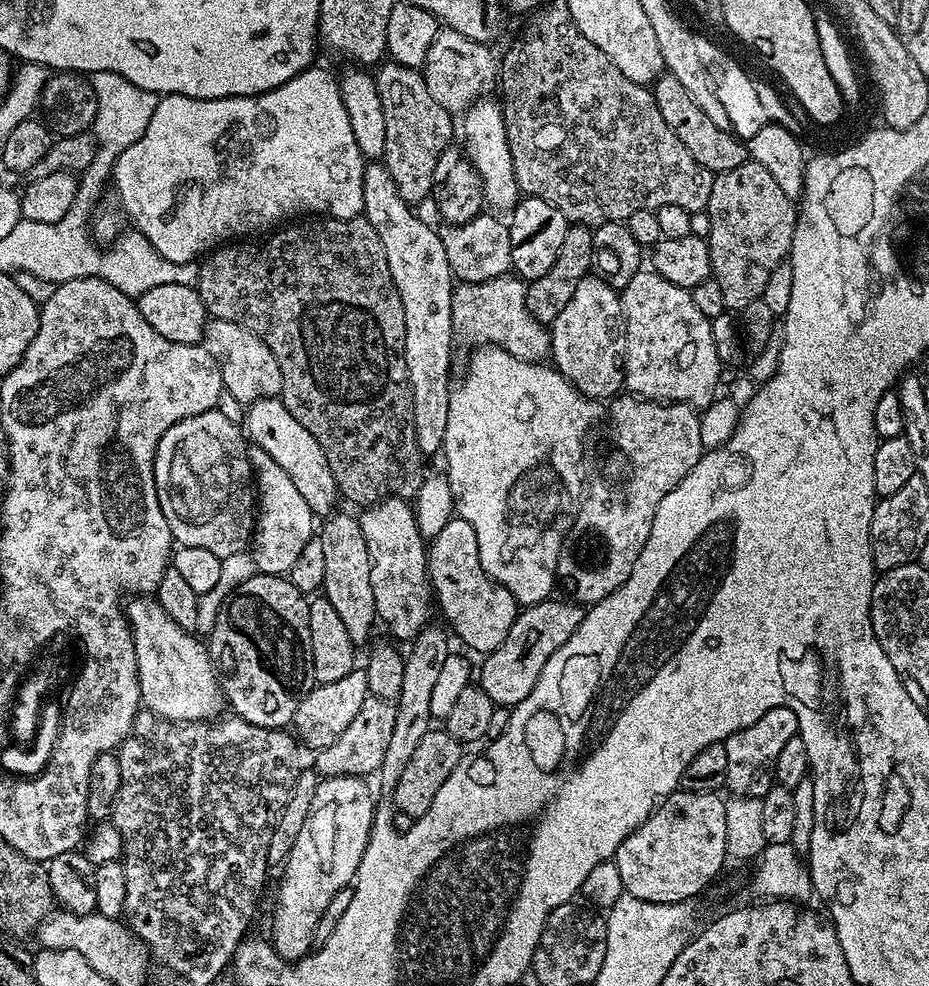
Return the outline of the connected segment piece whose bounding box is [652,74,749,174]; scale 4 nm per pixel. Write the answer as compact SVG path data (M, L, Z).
M667 74L659 76L654 81L652 96L656 99L658 110L662 110L666 126L670 126L674 134L678 134L678 142L682 142L682 146L690 150L694 162L698 162L709 172L715 174L734 170L734 166L742 166L749 159L747 147L727 127L714 126L714 122L710 122L710 118L706 118L706 114L702 114L702 110L694 106L694 101L690 99L690 94L686 94L686 89L682 82L678 82L678 78Z

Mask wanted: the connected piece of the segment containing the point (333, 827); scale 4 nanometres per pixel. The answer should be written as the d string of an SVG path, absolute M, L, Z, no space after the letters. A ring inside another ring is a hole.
M326 776L321 779L314 794L314 806L310 806L310 814L298 838L294 842L294 850L290 850L287 860L282 865L284 877L280 880L280 889L276 892L276 913L272 916L272 936L270 943L280 957L289 962L301 960L313 951L314 926L318 926L318 918L322 918L326 906L330 906L330 898L338 894L338 890L349 887L355 881L358 862L362 862L362 854L368 845L368 837L372 834L372 792L368 789L369 781L358 776Z

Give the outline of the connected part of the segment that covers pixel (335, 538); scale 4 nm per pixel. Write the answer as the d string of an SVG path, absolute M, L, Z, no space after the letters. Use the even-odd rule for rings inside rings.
M333 511L321 523L325 524L318 528L322 558L326 558L322 595L328 599L330 606L334 606L338 618L342 618L346 625L346 634L350 634L353 644L364 646L369 643L368 635L372 632L372 623L375 625L378 620L374 606L374 589L370 586L370 554L366 550L366 538L362 538L359 519L348 512L340 511Z

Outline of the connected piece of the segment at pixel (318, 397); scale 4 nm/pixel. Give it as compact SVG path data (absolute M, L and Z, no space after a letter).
M363 215L349 220L335 218L309 220L312 220L309 224L292 222L273 231L269 235L273 236L269 240L262 241L260 245L248 244L252 242L228 242L207 253L199 265L194 287L199 292L209 317L240 324L258 338L262 338L266 346L270 346L270 354L278 358L278 370L282 370L279 399L283 400L286 410L290 410L290 414L294 414L294 418L298 418L298 422L302 422L302 426L306 426L306 430L310 430L310 434L318 438L318 446L322 446L330 462L330 470L334 470L334 482L343 499L348 499L352 504L360 504L359 506L379 504L390 496L399 496L402 500L411 501L418 494L424 481L426 457L418 450L414 434L414 398L404 357L406 314L402 310L402 298L394 286L390 266L386 262L386 250L382 250L382 238L378 238L378 230L374 230L374 226L370 226L370 222L365 220Z

